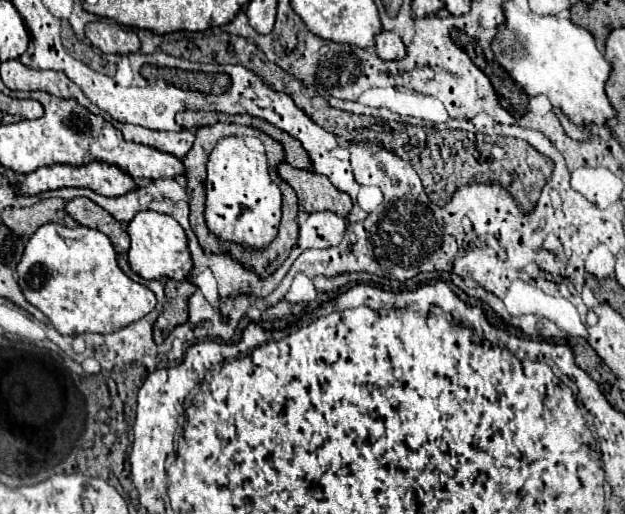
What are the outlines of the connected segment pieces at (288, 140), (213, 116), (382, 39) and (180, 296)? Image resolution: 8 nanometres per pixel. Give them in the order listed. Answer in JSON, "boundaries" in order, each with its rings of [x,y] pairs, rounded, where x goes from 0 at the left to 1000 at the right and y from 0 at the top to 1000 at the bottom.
{"boundaries":[[[[426,237],[426,261],[435,265],[438,272],[445,272],[454,284],[454,292],[458,292],[458,315],[464,323],[474,323],[474,327],[483,327],[483,331],[496,331],[496,323],[499,323],[496,304],[493,304],[493,296],[483,288],[483,280],[470,265],[464,265],[454,253],[435,245],[432,237]]],[[[291,218],[288,222],[288,245],[291,249],[320,249],[320,245],[339,245],[346,237],[365,237],[365,222],[355,218]]],[[[611,58],[602,70],[602,101],[611,117],[643,117],[650,109],[650,89],[630,62]]],[[[301,545],[266,549],[266,591],[250,623],[250,634],[259,644],[250,634],[245,638],[245,660],[251,671],[261,667],[262,656],[267,656],[275,638],[301,623],[301,580],[310,572],[310,564],[314,556]]]]}

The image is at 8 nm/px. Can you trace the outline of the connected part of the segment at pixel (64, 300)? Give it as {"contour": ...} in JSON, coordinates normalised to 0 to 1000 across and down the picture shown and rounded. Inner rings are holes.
{"contour":[[[67,436],[51,463],[42,475],[42,486],[35,494],[35,506],[29,510],[29,553],[42,576],[42,584],[58,595],[77,623],[80,630],[102,654],[125,654],[138,646],[157,646],[157,650],[176,650],[186,646],[237,607],[246,603],[250,595],[250,576],[243,564],[237,564],[227,553],[211,549],[189,518],[186,506],[186,486],[170,455],[160,447],[147,447],[138,440],[122,440],[122,444],[106,444],[99,436]]]}

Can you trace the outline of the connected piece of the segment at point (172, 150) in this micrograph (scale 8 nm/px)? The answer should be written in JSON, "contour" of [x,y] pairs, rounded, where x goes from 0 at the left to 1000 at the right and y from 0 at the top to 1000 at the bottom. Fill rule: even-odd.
{"contour":[[[176,233],[176,237],[198,261],[202,272],[243,284],[256,296],[269,296],[269,300],[278,300],[285,307],[294,307],[310,280],[310,253],[253,257],[253,253],[227,249],[227,245],[218,245],[218,241],[195,241],[195,237],[186,237],[186,233]]]}

